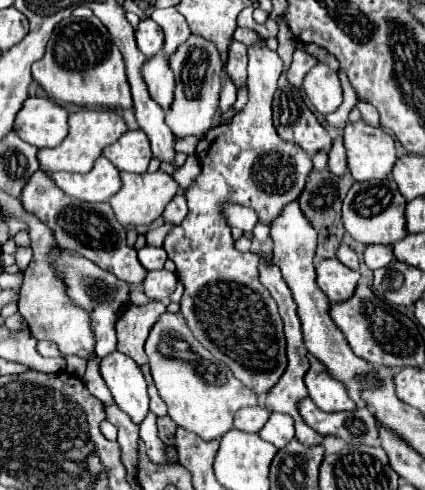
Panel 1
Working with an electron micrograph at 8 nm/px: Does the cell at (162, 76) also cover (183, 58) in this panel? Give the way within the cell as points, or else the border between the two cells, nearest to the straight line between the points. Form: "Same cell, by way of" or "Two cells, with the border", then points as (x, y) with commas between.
Two cells, with the border (166, 113), (169, 112), (169, 106), (172, 104), (175, 91), (175, 79), (172, 70), (169, 66), (169, 58)

